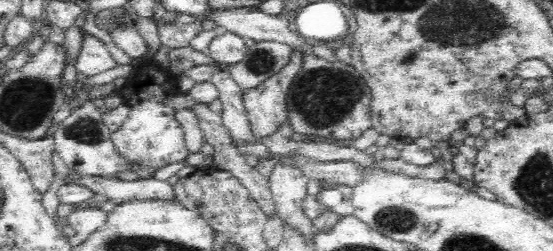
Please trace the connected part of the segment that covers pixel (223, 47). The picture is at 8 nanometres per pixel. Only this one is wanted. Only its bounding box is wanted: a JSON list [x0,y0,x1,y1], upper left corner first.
[208,31,247,67]

